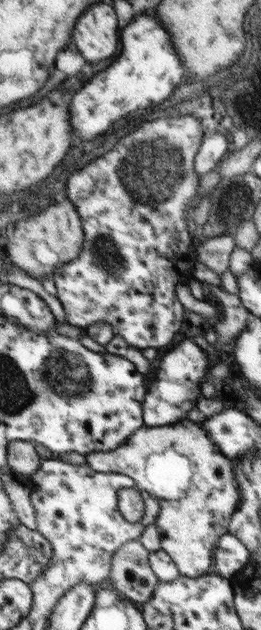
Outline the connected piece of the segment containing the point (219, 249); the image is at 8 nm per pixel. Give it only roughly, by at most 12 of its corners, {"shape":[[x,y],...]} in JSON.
{"shape":[[231,234],[206,238],[195,261],[220,275],[228,269]]}

